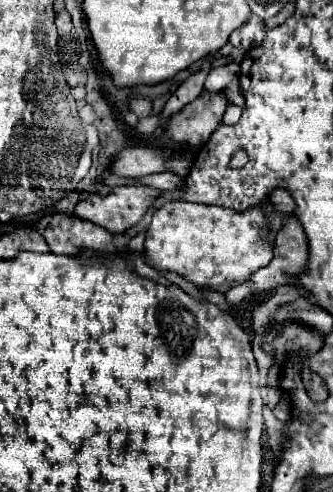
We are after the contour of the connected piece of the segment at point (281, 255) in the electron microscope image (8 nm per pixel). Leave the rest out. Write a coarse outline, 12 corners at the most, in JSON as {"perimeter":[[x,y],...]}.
{"perimeter":[[293,215],[277,233],[273,261],[225,293],[229,305],[251,291],[293,281],[307,261],[307,239]]}

